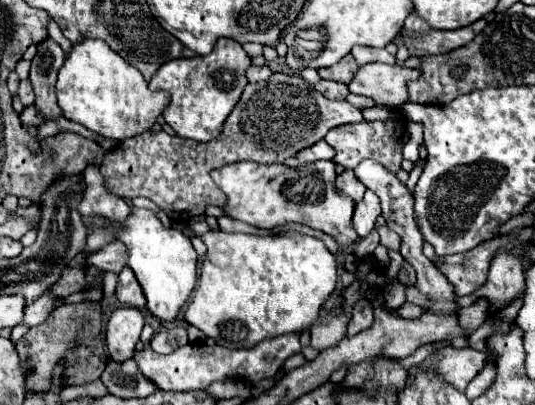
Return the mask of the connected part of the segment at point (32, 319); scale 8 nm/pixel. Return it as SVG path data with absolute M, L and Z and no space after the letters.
M50 290L44 292L34 304L30 304L30 306L26 308L22 324L26 324L28 328L42 324L42 322L50 316L50 312L52 312L52 308L54 308L54 300L56 300L56 296L54 296Z

